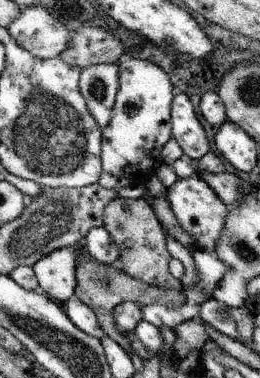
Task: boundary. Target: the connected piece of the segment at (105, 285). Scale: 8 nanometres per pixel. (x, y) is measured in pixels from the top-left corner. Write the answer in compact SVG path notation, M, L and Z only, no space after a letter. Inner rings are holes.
M83 252L80 262L76 264L76 278L79 283L76 286L76 296L79 297L84 304L89 305L99 318L99 324L106 330L106 334L112 337L128 354L134 354L131 342L126 336L122 336L116 328L116 322L114 322L114 308L118 304L130 301L138 302L142 306L148 306L149 304L160 304L160 306L168 306L168 308L174 308L180 310L186 303L186 296L183 293L182 287L175 289L156 288L151 284L140 282L136 278L132 278L129 274L123 271L118 265L102 264L96 262L94 258L88 256Z

